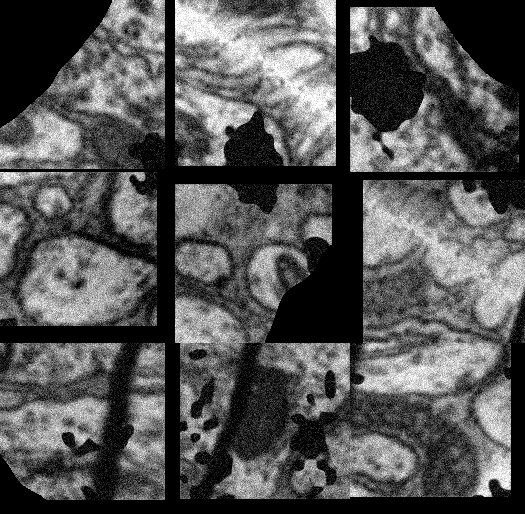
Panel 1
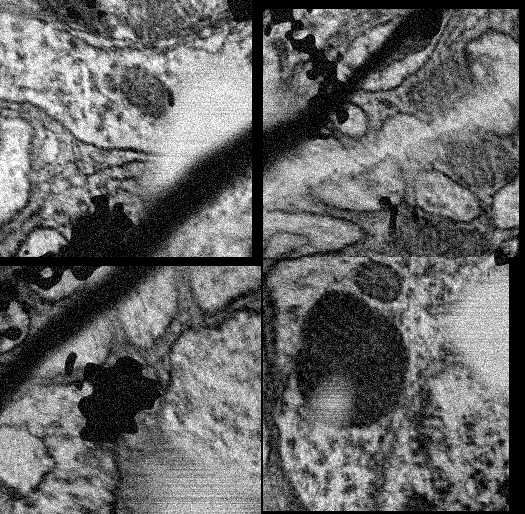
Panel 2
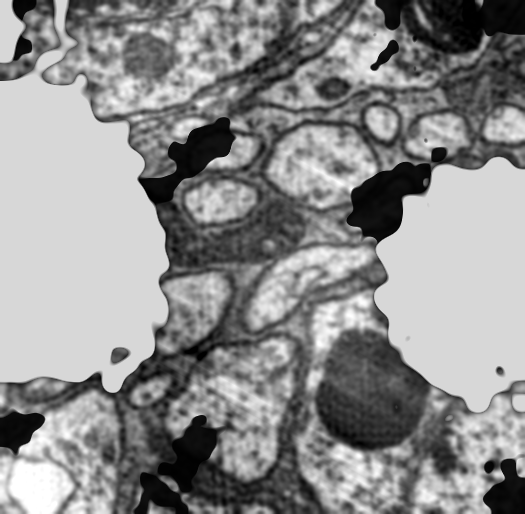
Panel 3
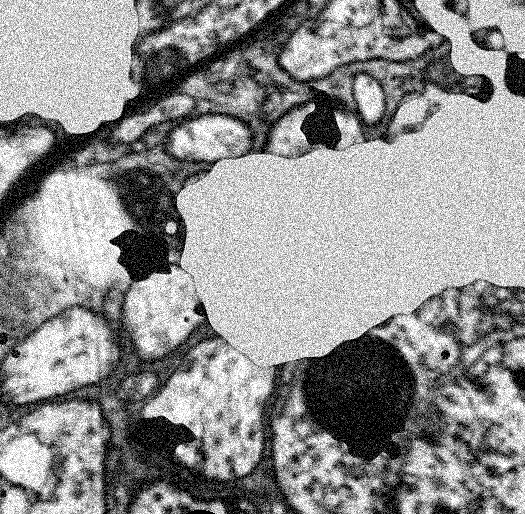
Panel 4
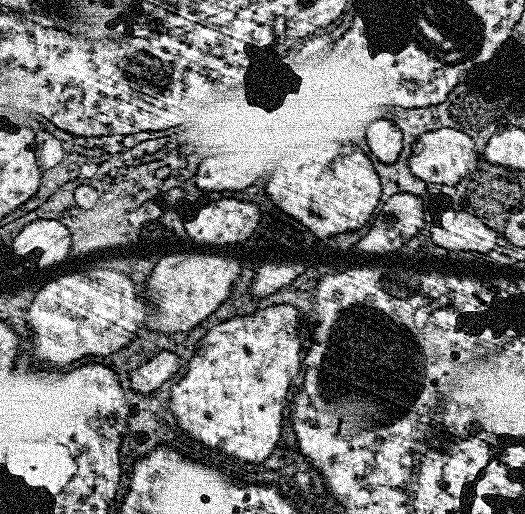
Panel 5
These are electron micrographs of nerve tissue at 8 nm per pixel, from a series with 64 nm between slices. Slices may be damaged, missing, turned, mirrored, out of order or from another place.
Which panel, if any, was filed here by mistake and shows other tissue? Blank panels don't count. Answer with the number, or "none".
none

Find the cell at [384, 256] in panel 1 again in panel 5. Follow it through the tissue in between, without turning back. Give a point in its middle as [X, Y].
[512, 147]

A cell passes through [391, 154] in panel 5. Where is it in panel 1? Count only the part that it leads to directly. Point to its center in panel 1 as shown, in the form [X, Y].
[490, 308]

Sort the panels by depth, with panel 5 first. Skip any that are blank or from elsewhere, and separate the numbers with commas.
5, 3, 2, 4, 1

